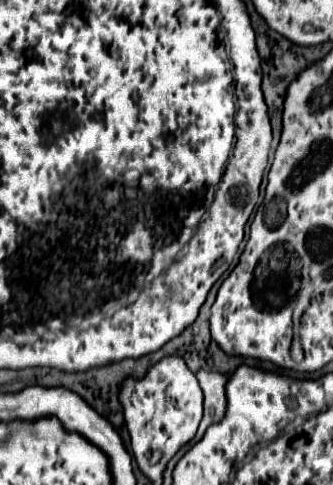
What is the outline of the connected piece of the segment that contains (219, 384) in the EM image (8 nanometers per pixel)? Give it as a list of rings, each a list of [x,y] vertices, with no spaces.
[[[201,370],[195,376],[199,380],[199,386],[201,386],[205,398],[203,398],[203,418],[201,418],[199,430],[191,442],[201,440],[205,430],[225,416],[225,404],[227,404],[227,400],[225,400],[227,376],[221,376],[221,372],[213,372],[213,370]]]

